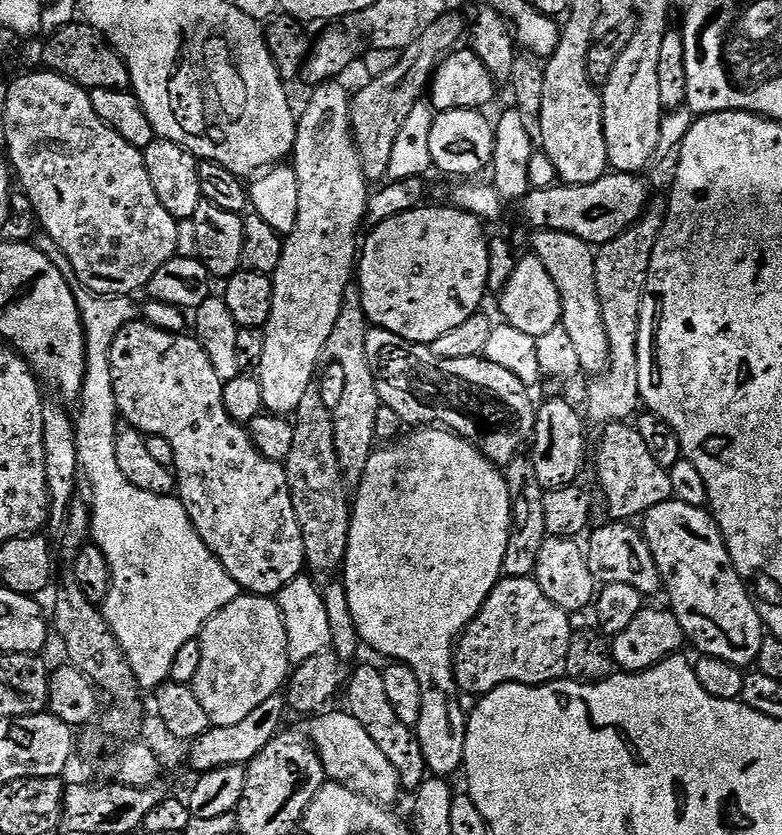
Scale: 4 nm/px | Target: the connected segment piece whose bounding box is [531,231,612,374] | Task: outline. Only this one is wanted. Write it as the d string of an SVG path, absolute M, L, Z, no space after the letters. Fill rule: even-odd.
M561 232L535 233L531 251L538 257L546 273L554 280L561 295L561 316L563 326L570 334L578 352L578 362L585 373L603 374L609 371L611 356L610 338L607 337L603 321L598 286L596 285L596 255L593 245L587 244L574 234Z

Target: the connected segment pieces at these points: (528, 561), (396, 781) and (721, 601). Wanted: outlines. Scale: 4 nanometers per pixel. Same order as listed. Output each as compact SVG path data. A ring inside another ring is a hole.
M531 455L516 456L514 462L506 465L503 473L508 482L508 492L512 495L512 532L508 536L503 575L514 578L531 577L538 566L538 556L542 554L542 546L549 537L544 505L546 489L538 482L538 470L534 470Z
M328 710L317 715L313 719L316 721L308 728L309 737L307 736L311 747L315 748L320 755L325 777L331 783L345 784L350 790L361 792L363 796L370 797L377 804L392 806L392 803L399 798L400 792L402 793L398 770L390 766L390 758L386 758L386 754L378 750L374 738L366 734L358 718L354 718L347 710L332 711Z
M673 498L644 513L642 531L654 554L654 562L658 566L666 592L668 588L668 600L672 603L669 604L670 610L678 618L685 637L697 648L697 653L725 660L741 670L755 665L766 639L766 629L748 585L744 583L730 558L724 535L720 533L715 519L704 508L686 506L686 502Z

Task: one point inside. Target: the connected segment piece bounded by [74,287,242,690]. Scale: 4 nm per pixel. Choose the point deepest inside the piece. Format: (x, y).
(166, 583)

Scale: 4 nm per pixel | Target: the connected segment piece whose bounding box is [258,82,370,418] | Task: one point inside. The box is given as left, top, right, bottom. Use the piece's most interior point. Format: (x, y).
(319, 257)

